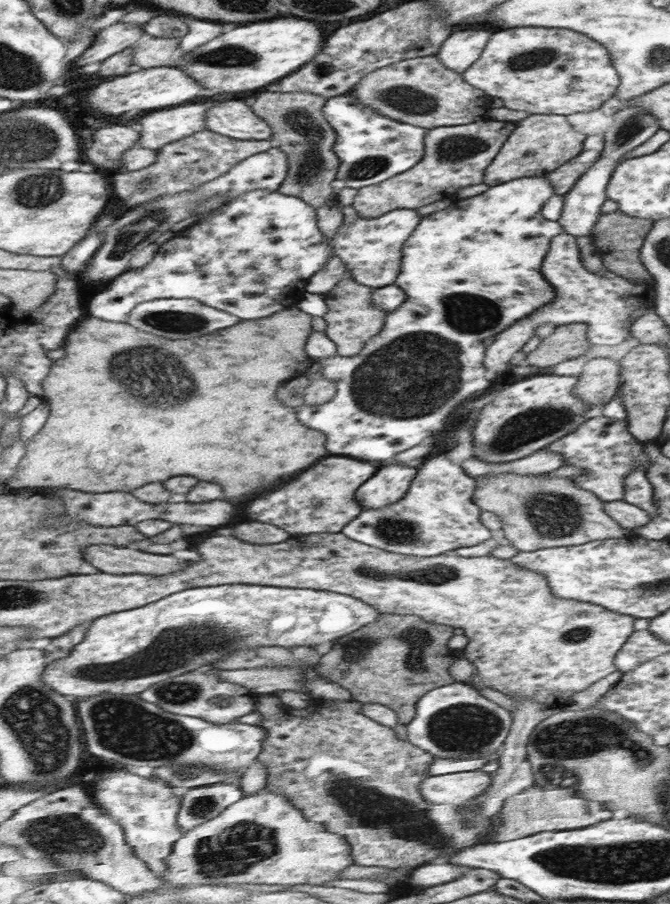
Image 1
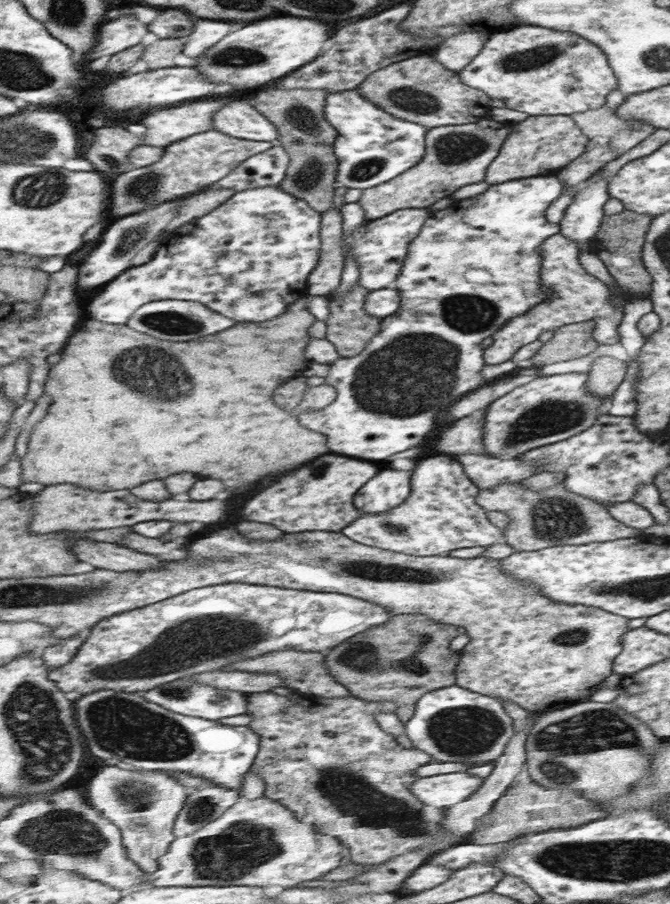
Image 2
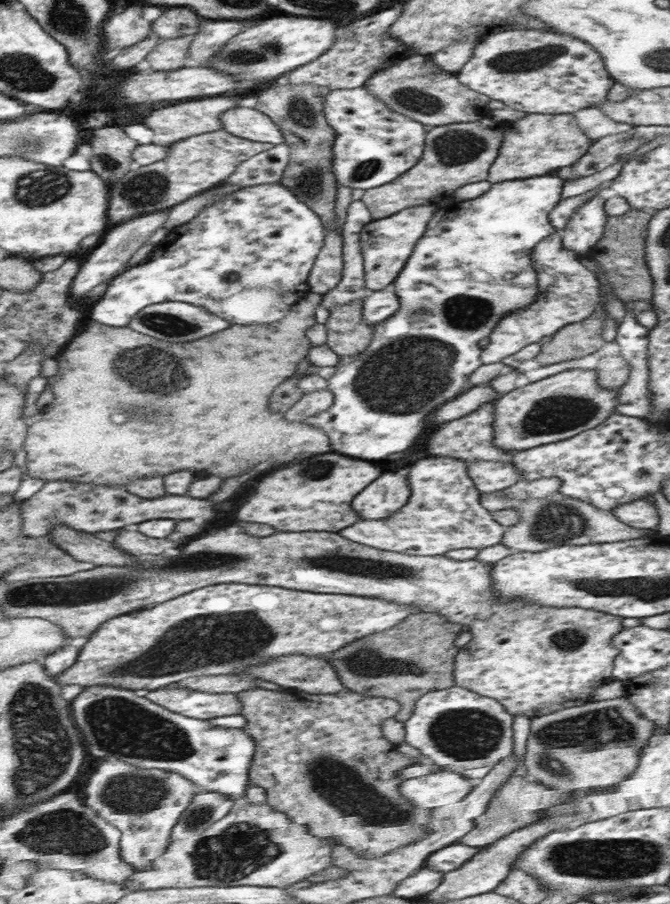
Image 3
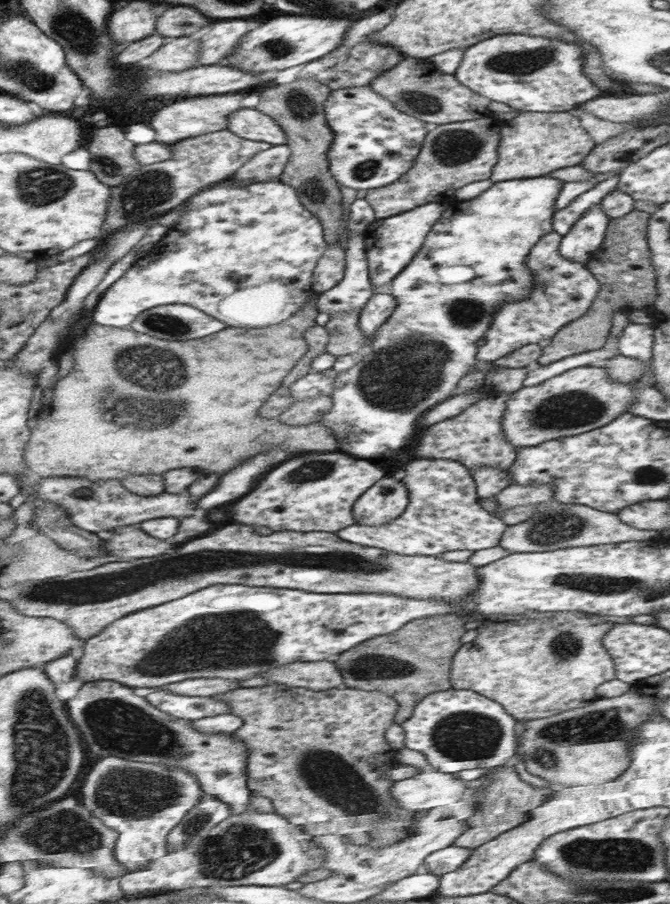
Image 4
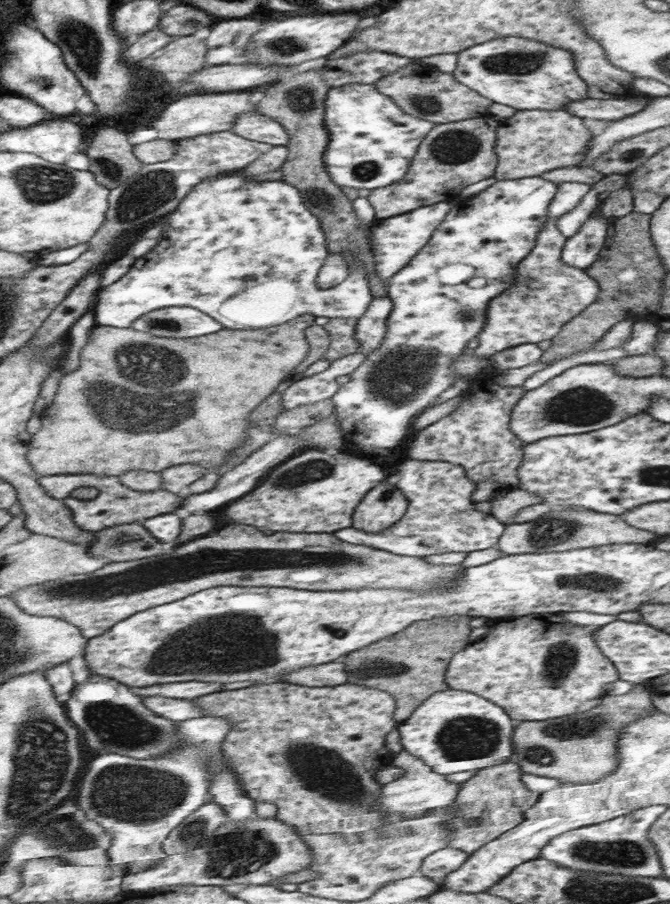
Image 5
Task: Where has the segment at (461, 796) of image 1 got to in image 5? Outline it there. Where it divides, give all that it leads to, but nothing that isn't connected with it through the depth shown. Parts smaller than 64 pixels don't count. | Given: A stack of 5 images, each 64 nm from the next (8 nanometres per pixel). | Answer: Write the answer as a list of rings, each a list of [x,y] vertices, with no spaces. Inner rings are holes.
[[[402,750],[400,754],[392,756],[392,760],[394,761],[394,767],[404,770],[404,775],[392,782],[388,782],[388,784],[384,784],[381,792],[382,798],[376,800],[378,810],[398,812],[397,816],[411,819],[422,817],[426,810],[439,810],[448,807],[456,799],[456,795],[460,791],[460,784],[449,782],[447,776],[433,771],[420,758],[416,758],[410,752]]]

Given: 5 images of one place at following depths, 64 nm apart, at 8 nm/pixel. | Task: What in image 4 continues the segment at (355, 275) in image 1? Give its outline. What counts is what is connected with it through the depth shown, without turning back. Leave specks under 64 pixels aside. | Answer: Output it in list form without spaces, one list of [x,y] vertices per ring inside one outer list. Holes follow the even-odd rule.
[[[431,202],[430,204],[416,206],[408,212],[390,216],[390,218],[376,219],[366,228],[363,232],[363,242],[370,282],[373,288],[390,282],[408,266],[416,252],[420,250],[422,242],[426,240],[430,228],[434,226],[434,222],[438,222],[438,218],[442,218],[442,212],[446,208],[447,205],[443,205],[442,202]]]

